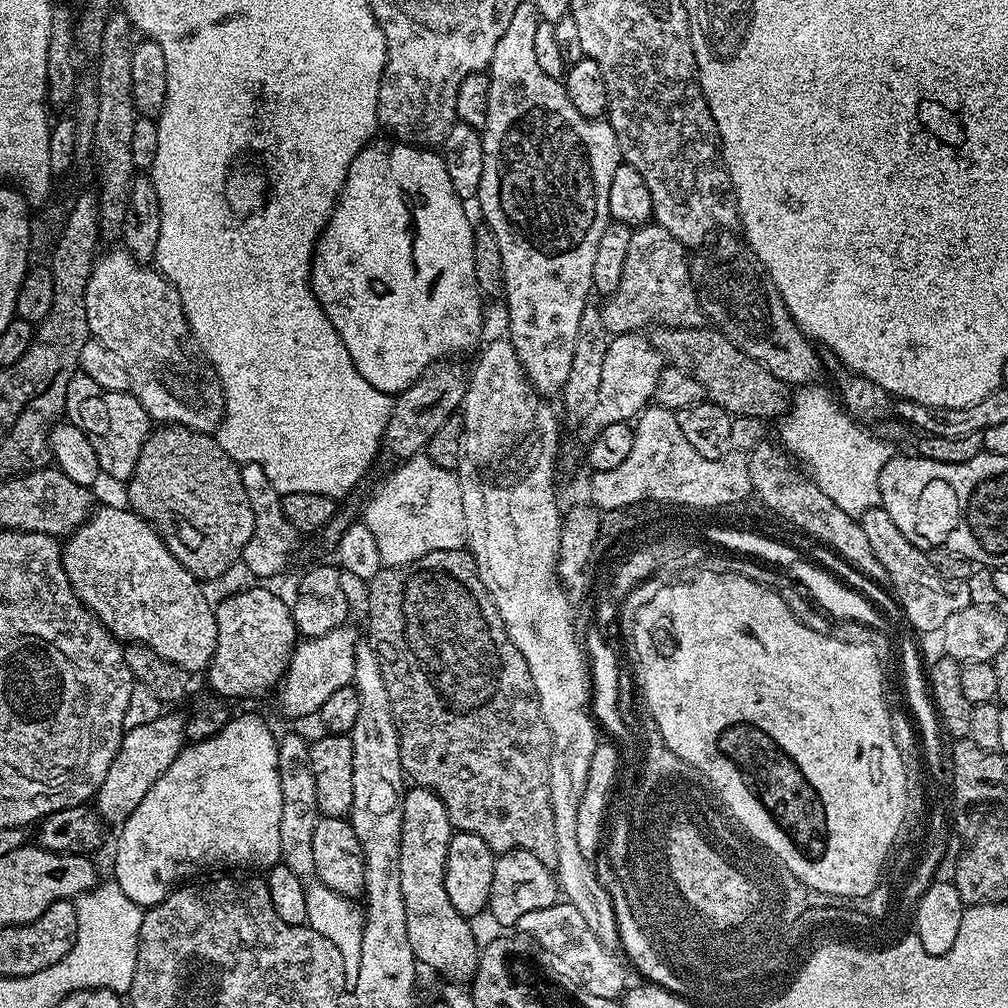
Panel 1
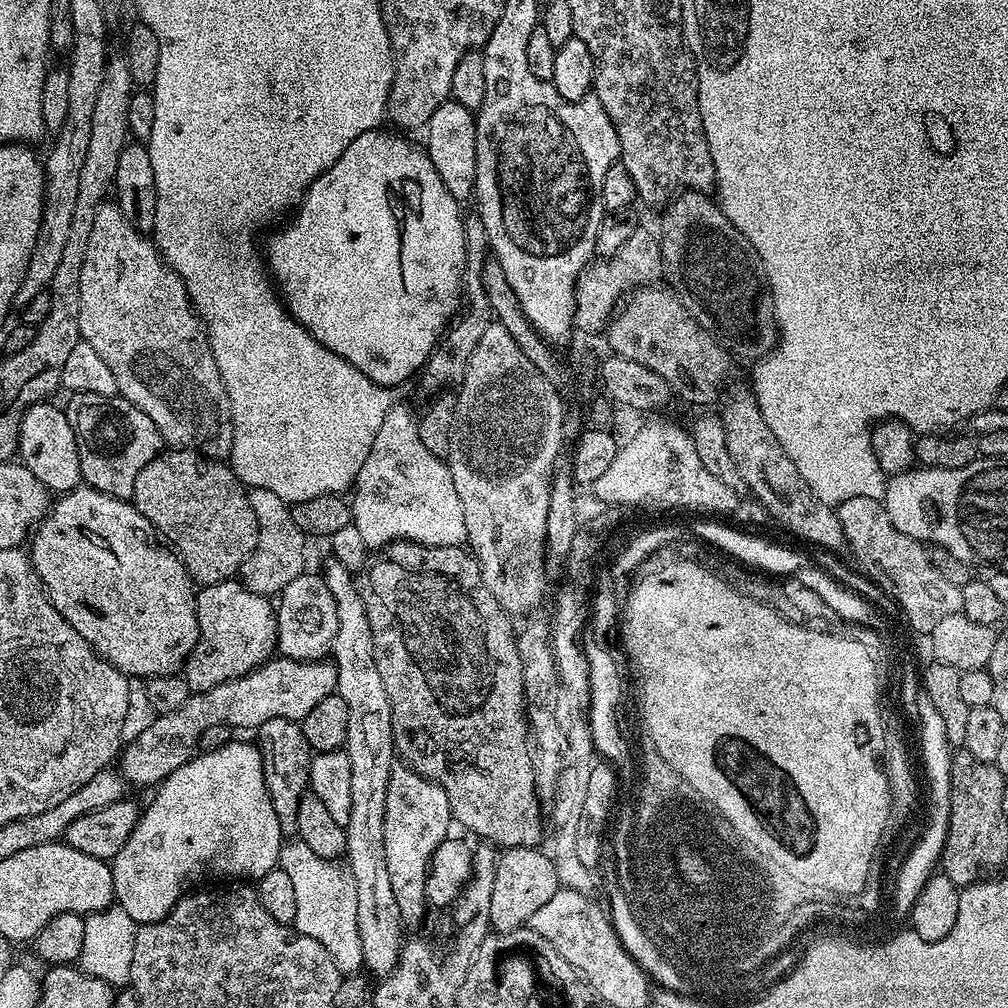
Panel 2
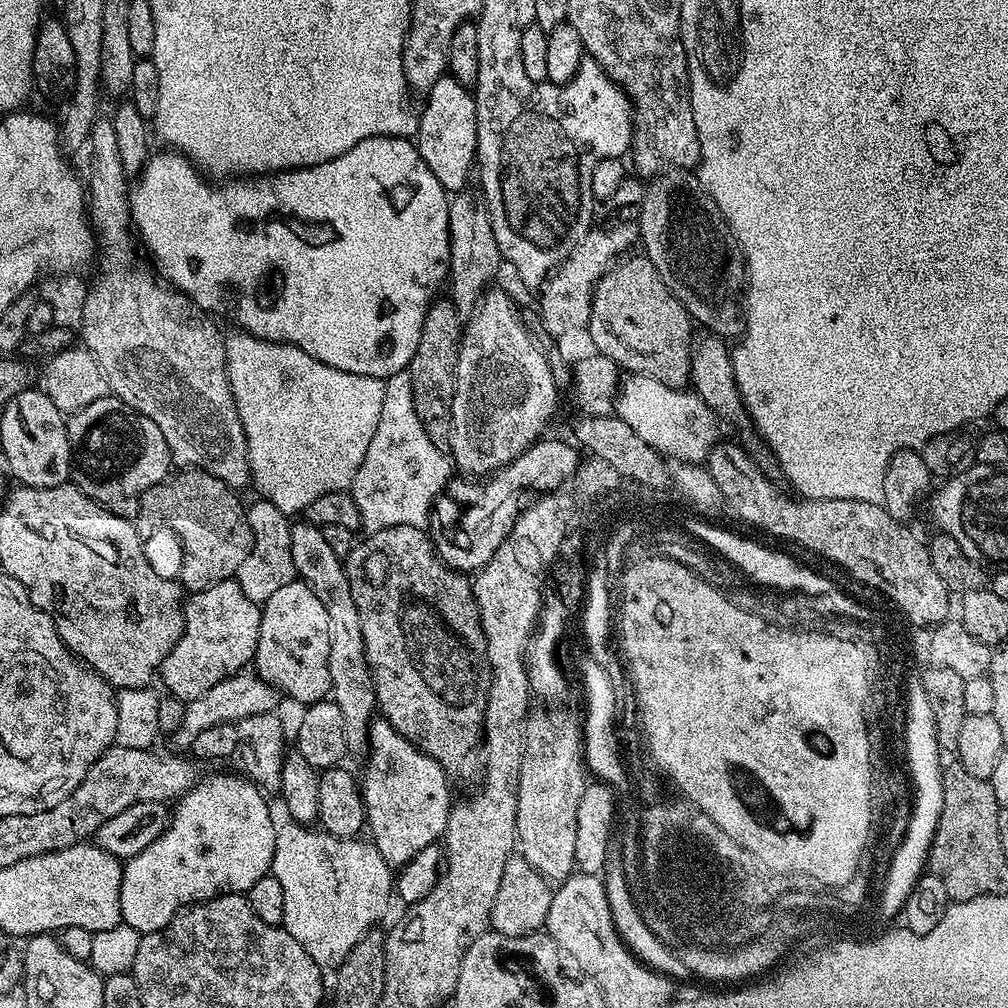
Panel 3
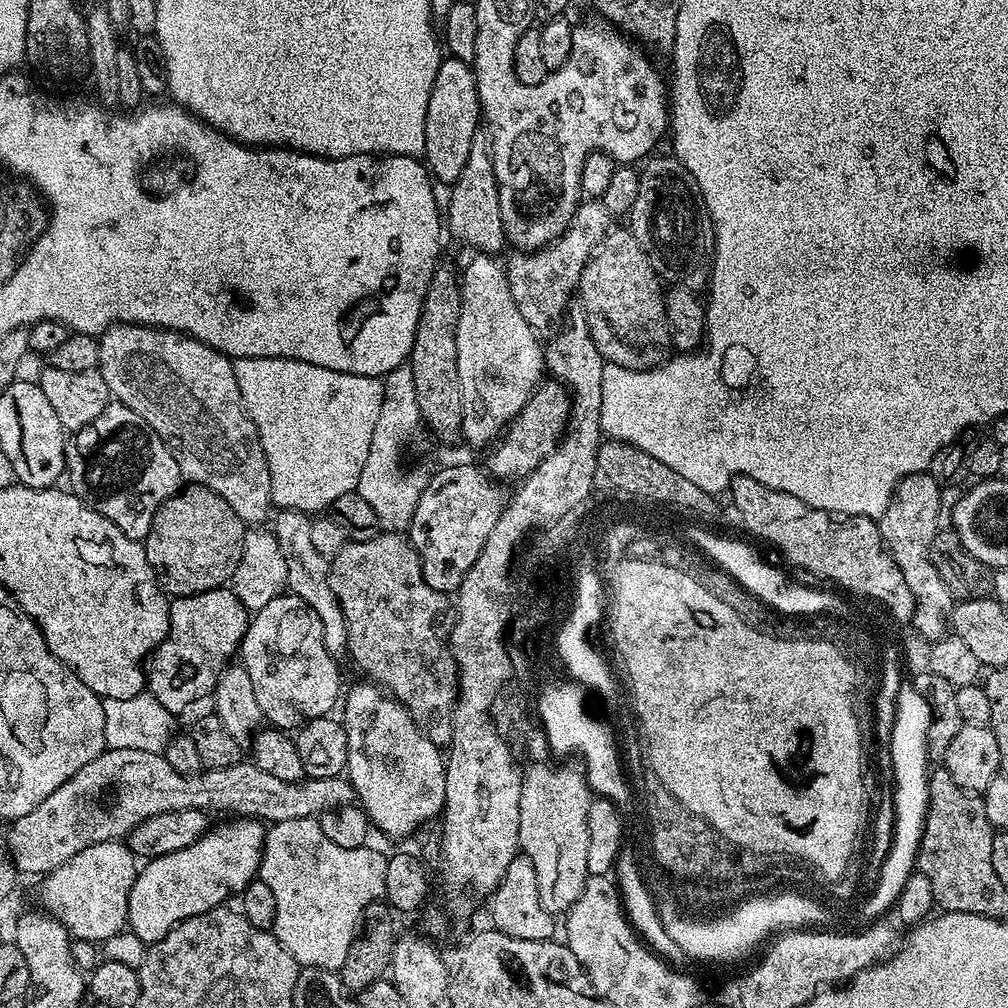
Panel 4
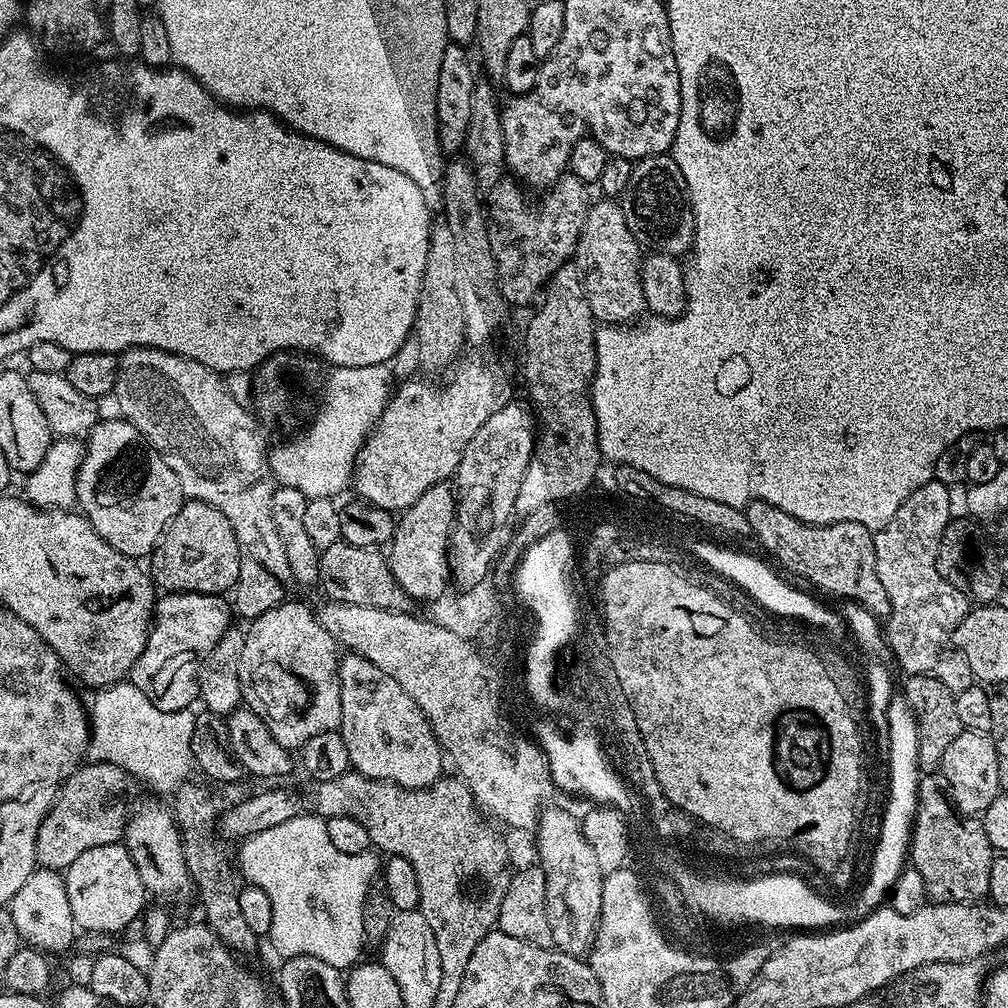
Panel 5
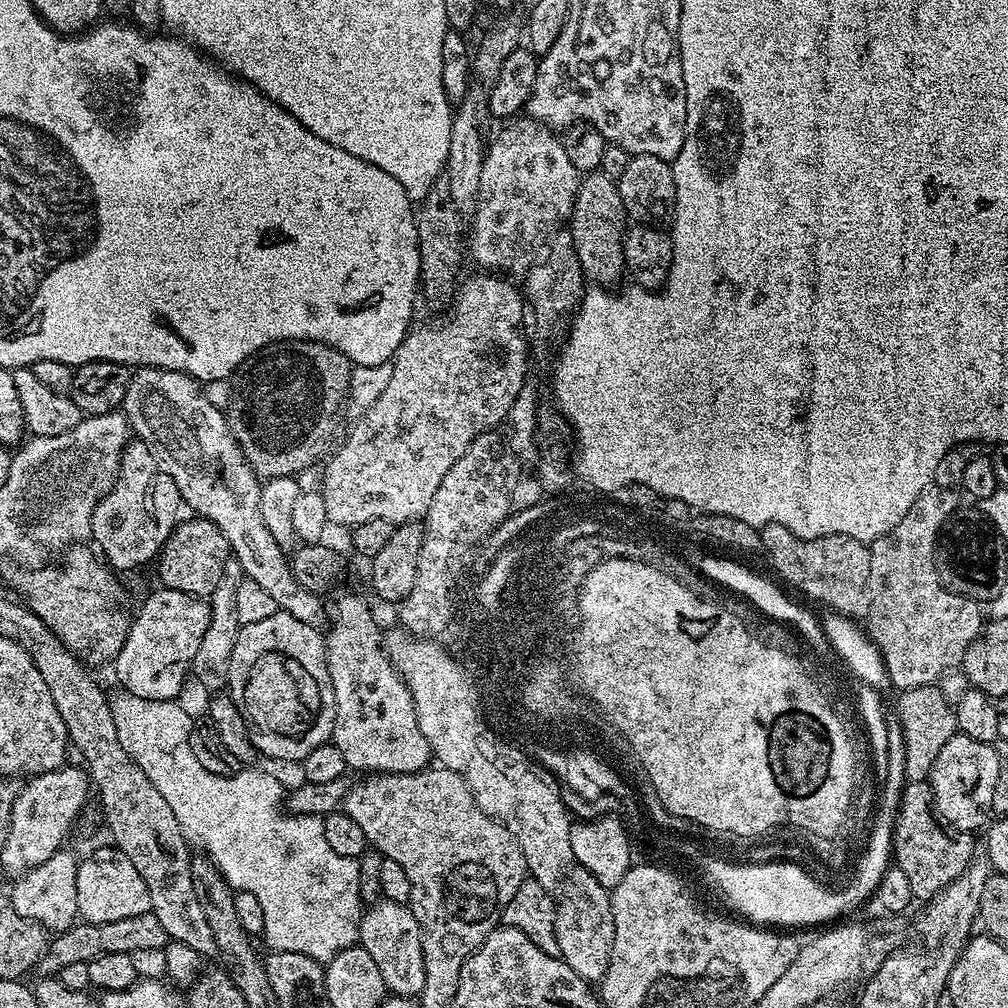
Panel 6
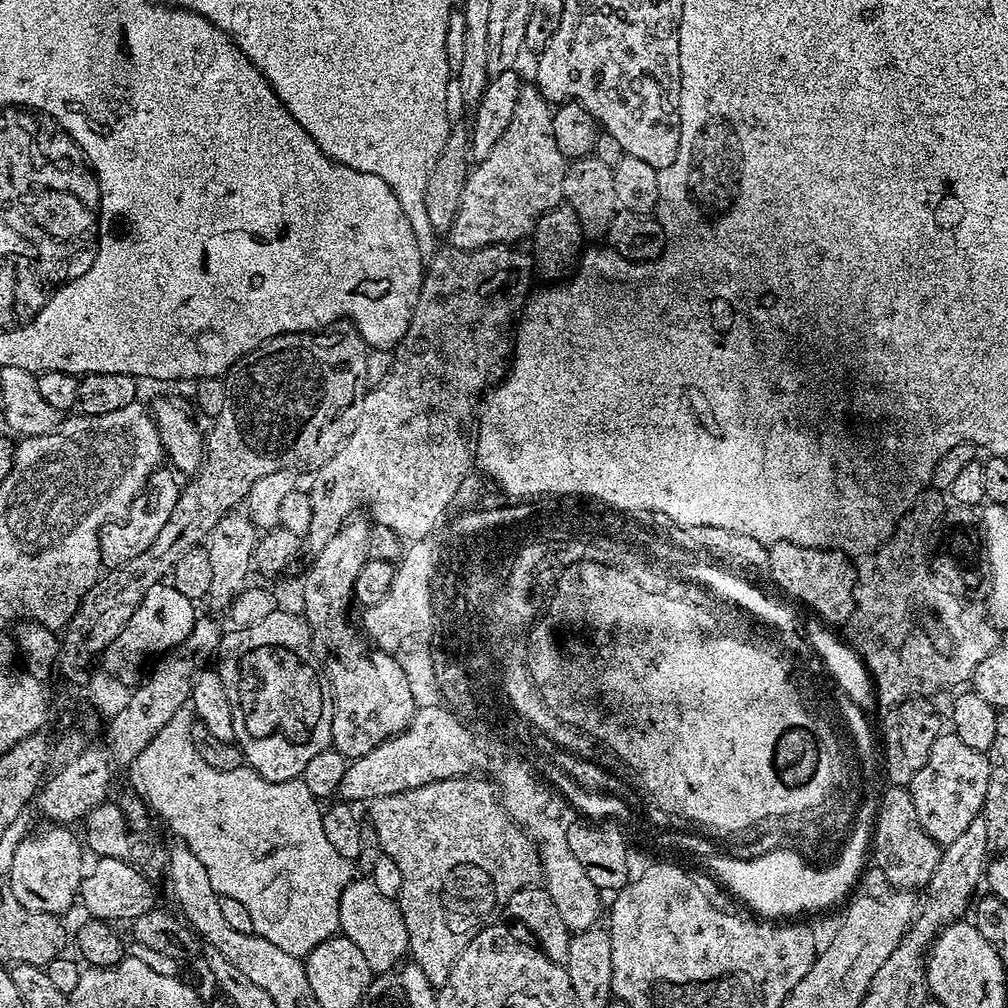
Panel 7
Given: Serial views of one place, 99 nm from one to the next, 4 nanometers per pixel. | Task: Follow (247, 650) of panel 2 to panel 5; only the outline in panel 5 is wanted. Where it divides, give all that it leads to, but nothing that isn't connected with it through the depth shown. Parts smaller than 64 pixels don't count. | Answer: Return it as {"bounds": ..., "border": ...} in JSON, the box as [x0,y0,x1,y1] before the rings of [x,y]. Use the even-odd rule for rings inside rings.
{"bounds":[130,592,230,712],"border":[[[170,592],[161,595],[157,599],[152,626],[148,630],[148,641],[132,666],[130,683],[138,686],[138,690],[142,690],[142,694],[146,694],[146,698],[150,698],[150,702],[154,702],[158,710],[183,712],[191,709],[192,700],[194,704],[198,696],[194,662],[199,661],[205,652],[209,652],[218,642],[218,638],[222,638],[222,634],[230,626],[228,612],[230,616],[229,601],[220,594],[211,596],[201,592]]]}

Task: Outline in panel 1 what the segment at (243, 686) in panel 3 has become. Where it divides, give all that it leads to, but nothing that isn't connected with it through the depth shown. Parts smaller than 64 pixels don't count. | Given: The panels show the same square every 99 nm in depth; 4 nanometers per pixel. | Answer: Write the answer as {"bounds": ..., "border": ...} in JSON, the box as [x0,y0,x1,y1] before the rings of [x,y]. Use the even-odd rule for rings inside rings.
{"bounds":[94,626,358,826],"border":[[[341,626],[321,636],[301,639],[297,643],[296,651],[288,661],[288,671],[274,692],[282,715],[292,720],[300,720],[303,716],[315,717],[322,702],[326,702],[334,690],[342,690],[353,683],[358,639],[355,630],[348,627]],[[161,714],[146,726],[134,726],[127,729],[120,743],[120,753],[114,758],[110,770],[106,774],[106,782],[102,782],[99,792],[94,797],[94,807],[103,818],[105,825],[119,826],[130,814],[134,814],[138,802],[146,798],[146,790],[162,778],[166,766],[178,758],[181,748],[186,743],[184,734],[185,717]]]}

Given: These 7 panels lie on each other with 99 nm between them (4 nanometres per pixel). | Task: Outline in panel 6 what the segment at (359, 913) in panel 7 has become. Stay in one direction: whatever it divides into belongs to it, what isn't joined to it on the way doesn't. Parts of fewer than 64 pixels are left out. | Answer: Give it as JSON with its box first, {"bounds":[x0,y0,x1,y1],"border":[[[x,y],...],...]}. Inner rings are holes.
{"bounds":[359,899,426,997],"border":[[[386,899],[371,905],[360,918],[359,947],[374,958],[382,973],[384,987],[398,996],[419,997],[426,982],[426,966],[420,941],[420,927],[408,904],[395,904]]]}

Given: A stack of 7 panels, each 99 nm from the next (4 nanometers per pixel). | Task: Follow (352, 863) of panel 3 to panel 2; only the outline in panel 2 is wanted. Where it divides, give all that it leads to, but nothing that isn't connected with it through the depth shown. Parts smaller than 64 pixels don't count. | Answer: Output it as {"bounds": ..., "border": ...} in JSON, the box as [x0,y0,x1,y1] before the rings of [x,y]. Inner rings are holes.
{"bounds":[278,838,364,974],"border":[[[299,838],[289,839],[280,850],[278,867],[286,870],[294,885],[298,905],[296,931],[306,934],[306,938],[314,938],[314,942],[322,942],[341,974],[356,974],[364,968],[362,938],[358,938],[358,890],[354,890],[351,871],[340,866],[335,860],[318,858]]]}

